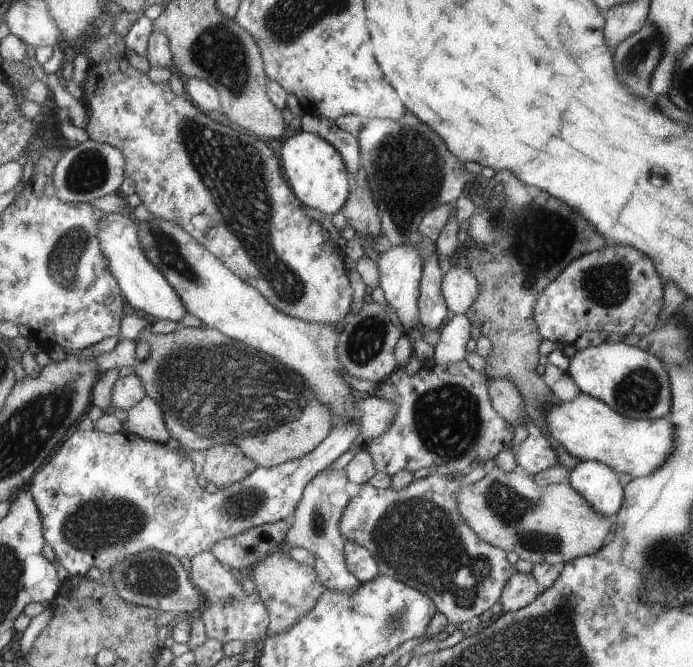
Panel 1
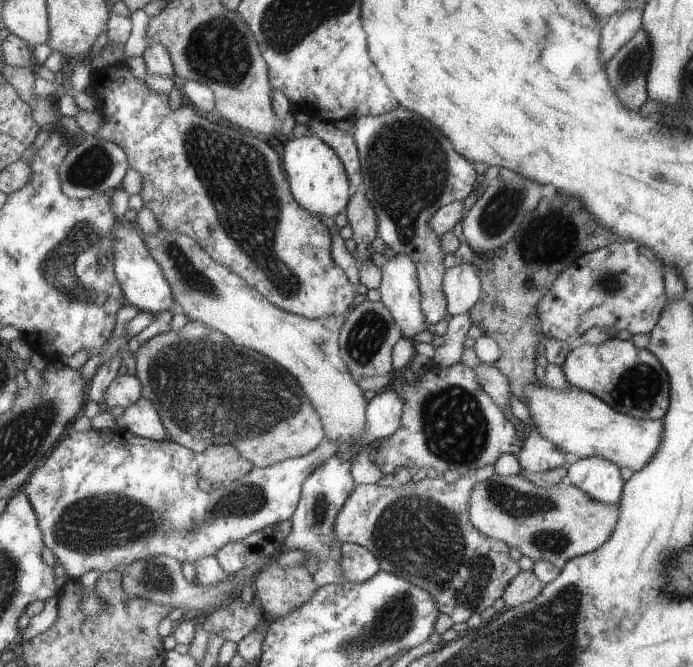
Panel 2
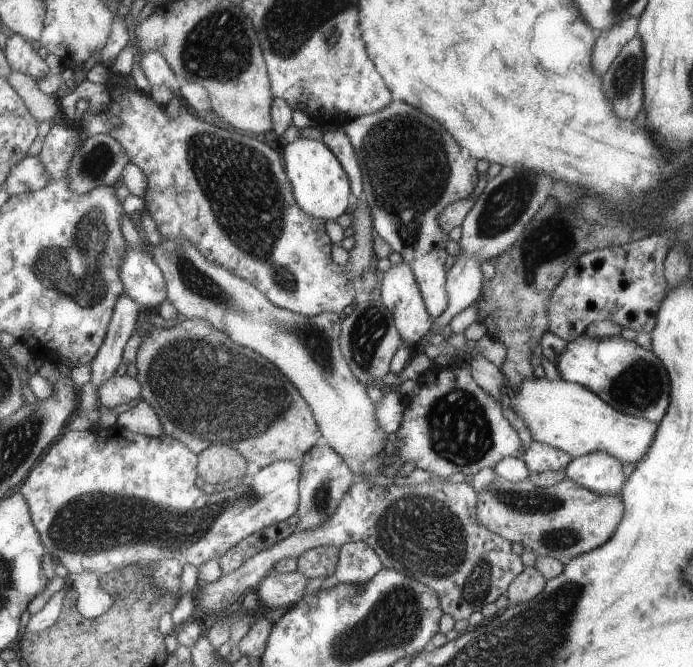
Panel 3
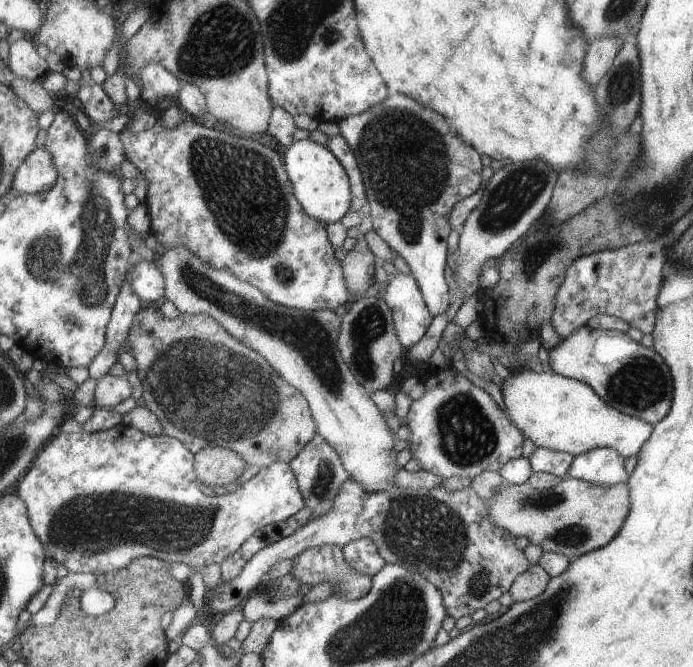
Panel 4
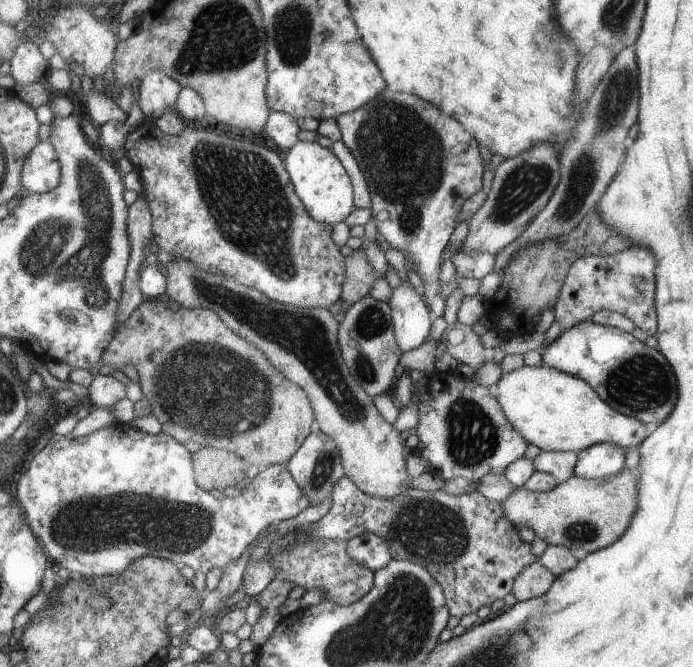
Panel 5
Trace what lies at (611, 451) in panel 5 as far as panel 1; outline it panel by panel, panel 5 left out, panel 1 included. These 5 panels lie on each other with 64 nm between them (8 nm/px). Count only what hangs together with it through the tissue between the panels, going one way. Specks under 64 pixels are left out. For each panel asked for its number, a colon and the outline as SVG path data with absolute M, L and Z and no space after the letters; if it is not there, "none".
1: M581 462L571 470L569 484L577 488L599 512L617 518L625 504L625 484L621 474L605 462Z
2: M595 456L579 460L567 468L569 468L567 482L573 482L575 486L583 488L595 500L613 506L621 504L627 482L621 476L621 466L615 464L613 460Z
3: M593 452L589 456L575 458L565 474L569 480L575 480L603 496L621 494L629 480L629 474L623 472L623 460L609 452Z
4: M597 448L593 452L581 454L571 470L569 478L587 480L601 486L623 484L631 478L631 472L625 470L625 456L615 448Z

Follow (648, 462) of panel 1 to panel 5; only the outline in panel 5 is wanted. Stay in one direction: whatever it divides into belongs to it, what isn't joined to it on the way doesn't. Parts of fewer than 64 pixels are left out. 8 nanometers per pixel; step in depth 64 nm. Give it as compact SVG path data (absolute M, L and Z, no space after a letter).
M547 364L541 368L523 366L505 374L491 386L491 394L497 396L511 426L543 452L581 454L595 444L617 444L629 452L629 448L641 448L647 440L645 422L619 414L597 394L597 390L593 390L593 386L589 386L589 382L549 368Z

